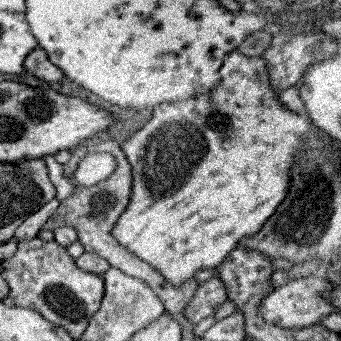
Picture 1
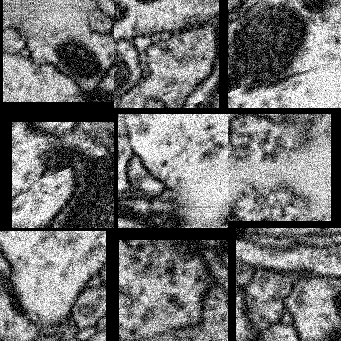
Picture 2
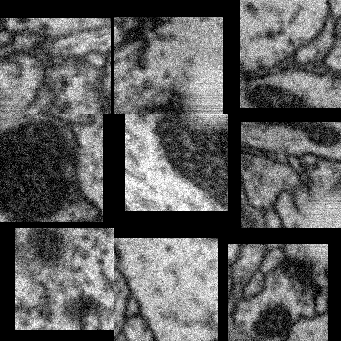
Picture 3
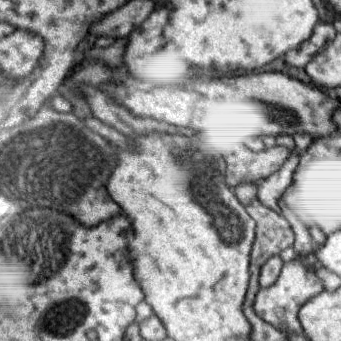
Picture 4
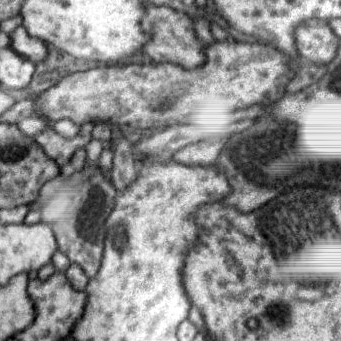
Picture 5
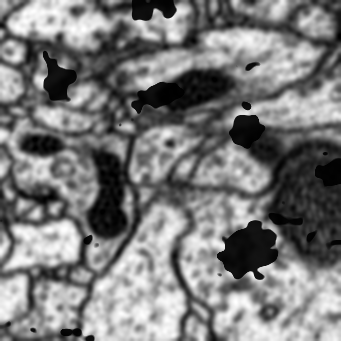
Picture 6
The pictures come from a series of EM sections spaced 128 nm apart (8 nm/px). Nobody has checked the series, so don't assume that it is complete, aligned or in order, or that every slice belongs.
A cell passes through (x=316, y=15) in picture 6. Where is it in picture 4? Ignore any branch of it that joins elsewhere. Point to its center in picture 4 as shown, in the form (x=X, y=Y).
(x=16, y=56)

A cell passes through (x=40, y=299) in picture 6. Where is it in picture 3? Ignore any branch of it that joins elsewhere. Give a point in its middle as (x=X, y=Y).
(x=288, y=294)

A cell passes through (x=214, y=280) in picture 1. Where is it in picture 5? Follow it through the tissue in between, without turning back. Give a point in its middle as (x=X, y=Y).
(x=186, y=332)

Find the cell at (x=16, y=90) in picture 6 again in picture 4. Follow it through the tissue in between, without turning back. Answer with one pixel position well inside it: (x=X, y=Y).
(x=329, y=68)

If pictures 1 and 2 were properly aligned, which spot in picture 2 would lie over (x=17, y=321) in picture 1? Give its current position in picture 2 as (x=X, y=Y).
(x=34, y=77)

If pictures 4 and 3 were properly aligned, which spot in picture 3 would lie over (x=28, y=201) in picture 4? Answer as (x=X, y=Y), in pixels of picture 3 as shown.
(x=17, y=195)

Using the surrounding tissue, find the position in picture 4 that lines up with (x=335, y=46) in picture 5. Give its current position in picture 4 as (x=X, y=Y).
(x=5, y=46)

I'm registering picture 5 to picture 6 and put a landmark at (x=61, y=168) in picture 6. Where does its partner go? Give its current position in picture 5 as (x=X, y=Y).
(x=52, y=175)

